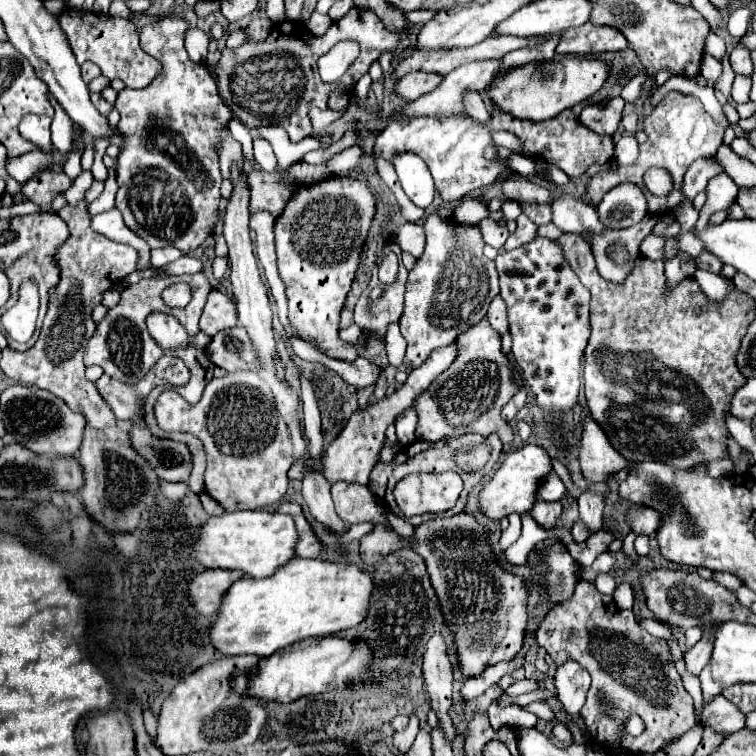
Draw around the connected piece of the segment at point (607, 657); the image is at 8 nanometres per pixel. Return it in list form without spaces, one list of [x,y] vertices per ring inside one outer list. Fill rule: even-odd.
[[[580,580],[574,596],[566,600],[564,610],[548,612],[536,632],[536,640],[556,664],[562,664],[562,660],[578,660],[592,676],[582,714],[590,742],[606,744],[610,752],[626,750],[630,754],[646,754],[658,752],[664,744],[678,740],[684,732],[700,724],[692,696],[682,686],[666,640],[648,634],[638,624],[632,610],[618,610],[614,600],[604,598],[592,582]],[[600,696],[606,696],[610,706],[620,704],[618,712],[624,712],[624,716],[634,712],[644,718],[646,730],[640,736],[624,734],[622,740],[616,742],[616,736],[622,734],[622,724],[616,720],[616,714],[596,716],[600,714]]]

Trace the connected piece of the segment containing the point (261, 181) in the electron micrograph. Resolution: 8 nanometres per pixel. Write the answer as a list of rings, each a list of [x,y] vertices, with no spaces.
[[[292,164],[288,170],[264,172],[260,168],[252,168],[248,172],[250,180],[250,210],[268,210],[274,216],[280,216],[290,198],[302,186],[312,186],[330,178],[330,170],[326,166],[312,164]]]

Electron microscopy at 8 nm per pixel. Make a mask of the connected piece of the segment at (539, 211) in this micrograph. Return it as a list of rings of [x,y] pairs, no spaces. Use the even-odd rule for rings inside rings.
[[[520,204],[522,212],[536,224],[550,224],[552,222],[552,208],[550,204]]]

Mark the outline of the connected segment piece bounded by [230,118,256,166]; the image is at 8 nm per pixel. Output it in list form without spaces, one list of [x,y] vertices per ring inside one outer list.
[[[234,118],[234,120],[230,122],[230,132],[232,132],[232,138],[242,146],[248,164],[250,164],[250,166],[256,164],[256,160],[254,160],[254,152],[252,152],[252,136],[250,136],[250,130],[248,130],[238,118]]]

